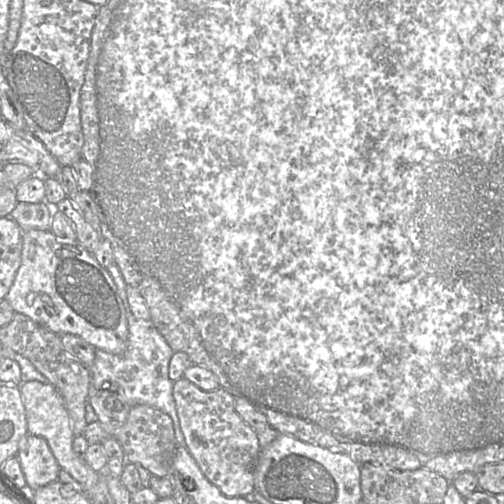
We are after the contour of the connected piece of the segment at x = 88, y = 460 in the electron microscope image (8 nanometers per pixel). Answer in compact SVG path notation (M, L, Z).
M75 436L73 448L78 455L82 454L83 461L96 472L103 471L110 459L124 458L122 446L115 437L105 439L99 443L88 444L82 436Z

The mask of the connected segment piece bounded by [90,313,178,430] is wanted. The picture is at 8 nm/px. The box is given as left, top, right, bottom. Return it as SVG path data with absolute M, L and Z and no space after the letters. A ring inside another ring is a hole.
M130 313L127 314L127 319L129 332L126 350L122 354L97 350L91 366L90 388L99 389L101 387L115 391L131 407L139 404L151 405L168 414L176 430L178 418L173 397L174 381L169 377L169 363L175 352L150 319L136 319Z

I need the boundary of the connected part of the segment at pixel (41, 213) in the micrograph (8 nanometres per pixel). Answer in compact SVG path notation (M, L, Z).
M18 202L9 216L23 230L38 229L50 231L54 214L58 211L55 205L47 202Z

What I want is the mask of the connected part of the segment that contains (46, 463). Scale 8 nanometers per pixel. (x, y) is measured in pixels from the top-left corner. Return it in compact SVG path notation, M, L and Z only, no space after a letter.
M27 434L19 442L16 454L26 479L26 491L33 491L59 479L61 468L47 441Z

